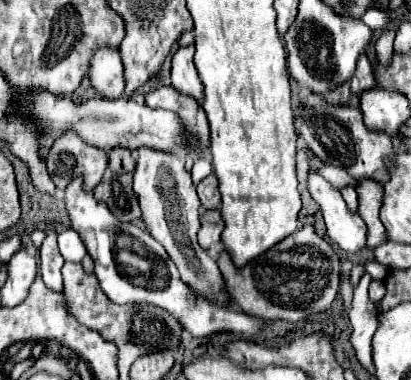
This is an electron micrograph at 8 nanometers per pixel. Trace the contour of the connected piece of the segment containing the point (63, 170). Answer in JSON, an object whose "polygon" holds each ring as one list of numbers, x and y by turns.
{"polygon":[[76,134,60,136,46,154,46,168,58,192,64,192,74,178,84,180,84,190,92,192,108,166,108,154,82,142]]}

